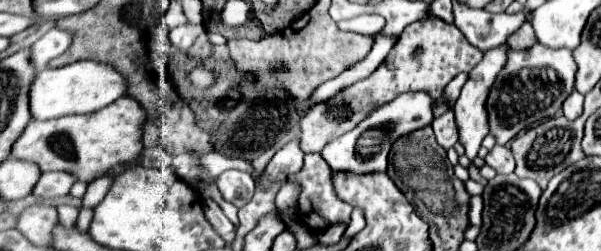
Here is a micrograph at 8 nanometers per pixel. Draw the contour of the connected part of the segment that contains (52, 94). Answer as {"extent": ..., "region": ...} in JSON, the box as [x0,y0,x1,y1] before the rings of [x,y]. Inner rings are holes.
{"extent":[30,60,126,120],"region":[[[82,60],[62,68],[46,68],[42,72],[36,72],[30,86],[32,118],[50,120],[66,114],[92,114],[96,110],[106,108],[120,96],[124,96],[124,90],[126,90],[126,82],[122,74],[118,74],[112,66],[94,60]]]}

